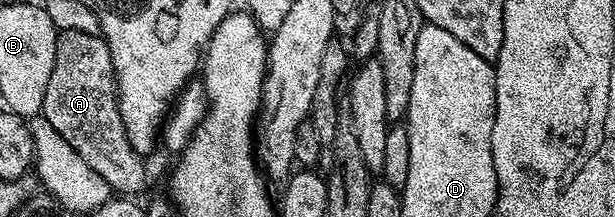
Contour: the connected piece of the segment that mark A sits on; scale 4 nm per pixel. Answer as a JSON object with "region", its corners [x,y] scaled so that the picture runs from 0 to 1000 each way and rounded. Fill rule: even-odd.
{"region":[[[104,138],[91,184],[91,295],[72,424],[67,530],[98,608],[132,733],[166,811],[192,903],[218,903],[237,839],[233,714],[208,664],[192,493],[192,392],[171,175],[143,147]]]}

